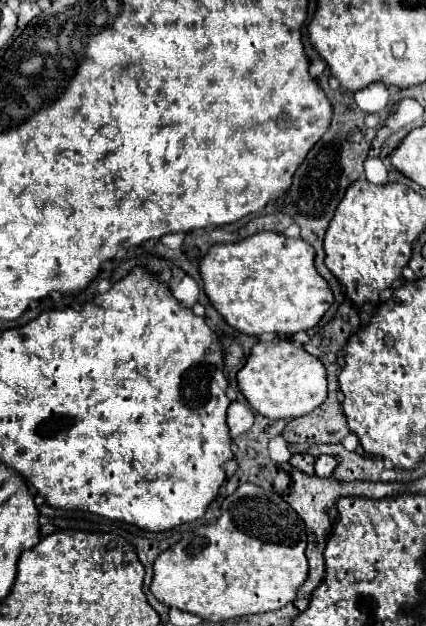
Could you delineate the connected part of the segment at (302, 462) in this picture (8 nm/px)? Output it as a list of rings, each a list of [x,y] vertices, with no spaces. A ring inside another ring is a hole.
[[[292,454],[292,458],[290,458],[290,466],[300,468],[306,474],[314,474],[314,462],[316,462],[316,458],[310,454]]]

